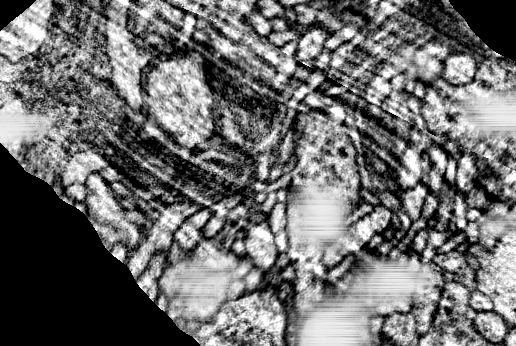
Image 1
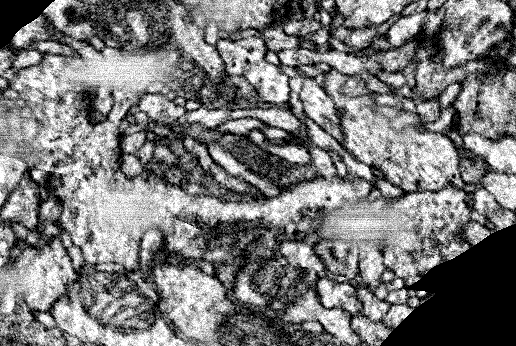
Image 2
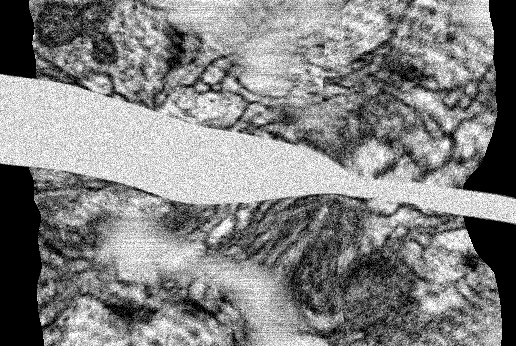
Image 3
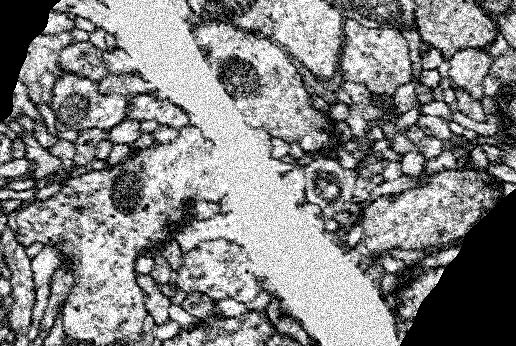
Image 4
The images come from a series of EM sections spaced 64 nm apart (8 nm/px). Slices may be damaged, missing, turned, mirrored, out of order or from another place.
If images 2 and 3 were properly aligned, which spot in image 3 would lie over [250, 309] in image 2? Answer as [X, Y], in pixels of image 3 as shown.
[349, 275]

